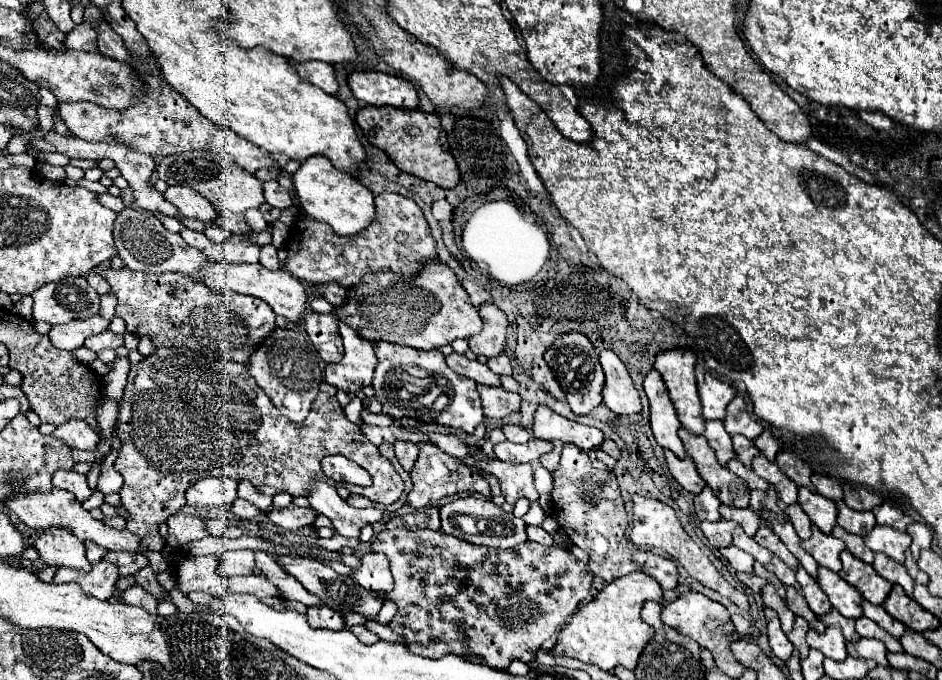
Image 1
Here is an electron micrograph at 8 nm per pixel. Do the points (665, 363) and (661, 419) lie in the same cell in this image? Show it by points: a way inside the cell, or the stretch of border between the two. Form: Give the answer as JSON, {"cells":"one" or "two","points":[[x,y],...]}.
{"cells":"two","points":[[654,367],[662,375],[664,384],[666,385],[666,390],[668,390],[670,400],[674,405],[681,427]]}

